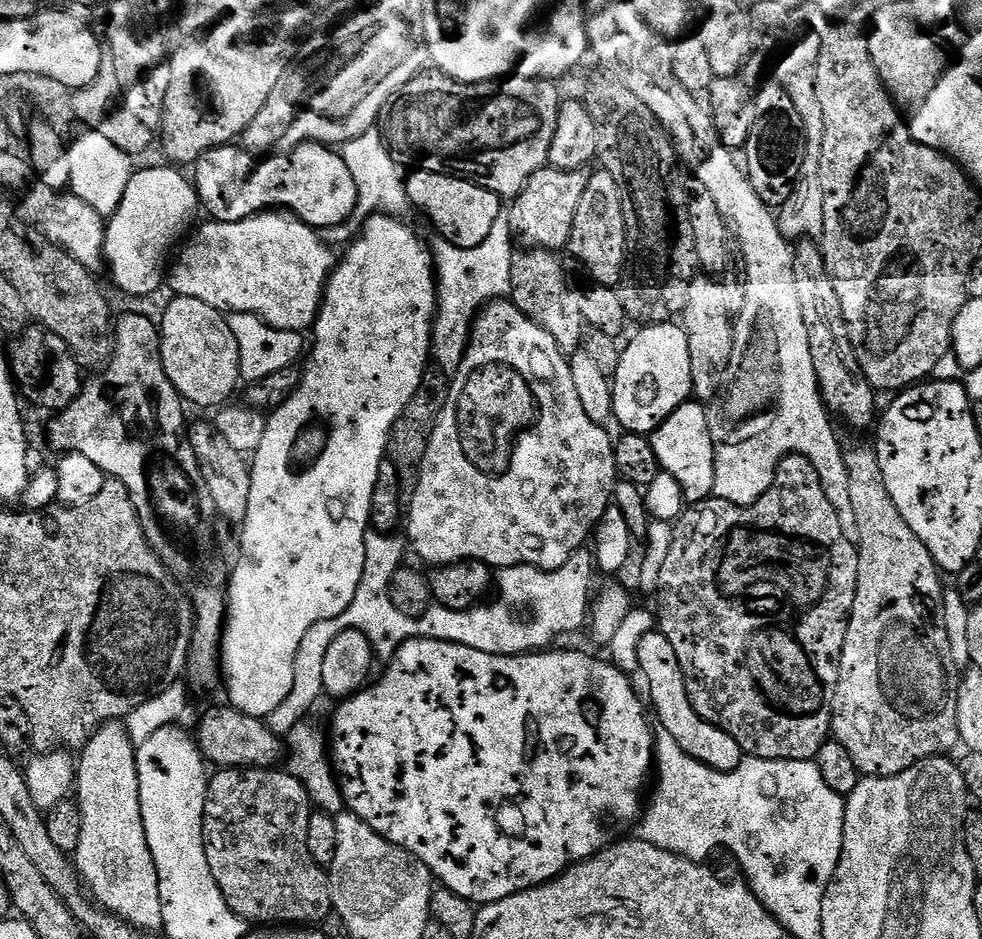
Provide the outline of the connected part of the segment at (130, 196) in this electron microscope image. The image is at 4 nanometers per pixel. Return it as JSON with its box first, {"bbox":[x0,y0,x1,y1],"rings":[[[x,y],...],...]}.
{"bbox":[105,168,200,296],"rings":[[[172,168],[137,169],[130,182],[127,183],[126,192],[123,194],[123,200],[119,204],[118,210],[109,217],[105,227],[105,263],[113,274],[112,278],[115,284],[130,296],[148,296],[160,286],[163,287],[168,268],[166,260],[172,248],[174,247],[174,250],[179,245],[178,240],[180,238],[182,240],[189,233],[193,227],[192,222],[196,212],[199,213],[200,210],[199,196],[196,193],[195,185],[189,179],[187,181],[178,172],[179,169]]]}

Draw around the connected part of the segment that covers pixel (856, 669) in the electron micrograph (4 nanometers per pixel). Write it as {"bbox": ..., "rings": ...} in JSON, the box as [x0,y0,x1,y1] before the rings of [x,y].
{"bbox":[831,444,961,777],"rings":[[[856,444],[853,448],[850,446],[844,448],[844,461],[846,462],[846,470],[850,474],[850,503],[854,506],[854,518],[858,522],[858,538],[854,541],[860,557],[858,558],[858,586],[854,594],[854,606],[852,614],[848,618],[848,629],[846,630],[846,642],[842,646],[842,654],[840,655],[840,677],[838,678],[838,686],[836,687],[836,697],[832,703],[832,730],[831,735],[842,746],[846,746],[850,758],[854,758],[854,766],[860,771],[861,777],[869,776],[893,776],[894,774],[902,774],[902,770],[906,770],[910,766],[914,766],[920,760],[926,760],[929,756],[948,756],[952,754],[955,748],[960,744],[960,735],[958,734],[958,690],[960,689],[961,673],[954,666],[954,658],[950,658],[950,638],[946,634],[946,618],[944,617],[944,593],[945,585],[940,585],[942,573],[937,568],[934,558],[930,554],[930,550],[926,550],[926,546],[914,534],[914,530],[910,530],[910,526],[906,526],[906,522],[902,518],[902,514],[898,514],[898,506],[894,506],[894,498],[890,498],[890,490],[886,490],[886,482],[882,478],[882,466],[878,466],[878,458],[876,457],[875,447],[864,444]]]}

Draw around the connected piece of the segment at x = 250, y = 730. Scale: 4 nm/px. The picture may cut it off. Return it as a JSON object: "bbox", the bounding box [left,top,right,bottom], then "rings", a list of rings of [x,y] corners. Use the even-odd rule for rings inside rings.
{"bbox":[194,708,281,768],"rings":[[[212,708],[200,720],[200,725],[194,731],[194,739],[201,756],[209,765],[216,764],[221,768],[271,768],[281,763],[281,737],[275,736],[270,726],[261,717],[239,712],[236,708]]]}

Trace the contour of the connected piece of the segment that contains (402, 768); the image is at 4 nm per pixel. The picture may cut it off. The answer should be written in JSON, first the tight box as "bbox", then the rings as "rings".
{"bbox":[330,636,654,906],"rings":[[[417,636],[417,637],[416,637],[416,639],[414,639],[414,640],[408,640],[408,641],[406,641],[406,642],[405,642],[405,644],[404,644],[404,645],[402,645],[402,647],[401,647],[401,648],[399,648],[399,649],[398,649],[398,651],[396,651],[396,652],[395,652],[395,653],[394,653],[394,655],[393,655],[393,656],[392,656],[392,659],[391,659],[391,660],[389,660],[389,661],[387,661],[387,664],[386,664],[386,667],[385,667],[385,668],[388,668],[388,669],[386,669],[386,670],[385,670],[385,672],[384,672],[384,673],[382,673],[382,674],[381,674],[381,676],[380,676],[380,681],[378,681],[378,682],[377,682],[377,684],[375,684],[375,682],[372,682],[372,683],[369,683],[369,684],[368,684],[368,685],[367,685],[367,686],[365,686],[365,687],[363,687],[363,688],[361,688],[361,689],[360,689],[360,691],[358,691],[358,692],[355,692],[355,693],[354,693],[354,694],[353,694],[353,695],[352,695],[352,696],[349,696],[349,697],[348,697],[348,699],[346,699],[346,700],[342,700],[342,701],[339,701],[339,703],[337,703],[337,704],[336,704],[336,705],[335,705],[335,707],[336,707],[336,713],[334,713],[334,714],[333,714],[333,716],[332,716],[332,732],[331,732],[331,728],[330,728],[330,759],[331,759],[331,763],[332,763],[332,764],[333,764],[333,765],[334,765],[334,771],[335,771],[335,774],[336,774],[336,776],[337,776],[337,777],[338,777],[338,781],[339,781],[339,785],[340,785],[340,792],[341,792],[341,794],[342,794],[342,796],[343,796],[343,798],[344,798],[344,803],[345,803],[345,805],[346,805],[346,808],[347,808],[347,811],[350,811],[350,812],[353,812],[353,813],[354,813],[354,814],[355,814],[355,815],[356,815],[356,816],[357,816],[357,817],[358,817],[358,818],[362,818],[362,822],[366,822],[366,823],[367,823],[367,824],[368,824],[368,825],[370,825],[370,827],[372,827],[372,828],[373,828],[373,829],[374,829],[374,830],[375,830],[375,832],[377,832],[377,833],[378,833],[378,834],[382,834],[382,838],[386,838],[386,839],[387,839],[387,840],[389,840],[389,841],[390,841],[390,842],[394,842],[394,843],[395,843],[395,844],[396,844],[396,845],[397,845],[397,846],[398,846],[398,847],[400,847],[400,848],[404,848],[404,849],[406,849],[406,850],[407,850],[407,852],[408,852],[408,853],[410,853],[410,854],[411,854],[411,856],[416,856],[416,857],[418,857],[418,858],[419,858],[419,859],[420,859],[420,861],[422,861],[422,862],[423,862],[423,864],[424,864],[424,865],[426,865],[426,867],[427,867],[427,868],[428,868],[428,869],[430,869],[430,870],[431,870],[431,871],[432,871],[432,875],[433,875],[433,877],[435,877],[435,879],[436,879],[436,880],[437,880],[437,881],[439,881],[439,883],[440,883],[440,884],[441,884],[441,885],[443,885],[443,887],[445,887],[445,888],[448,888],[448,889],[449,889],[449,890],[451,890],[451,892],[453,892],[453,893],[454,893],[454,894],[458,894],[458,895],[459,895],[459,896],[461,896],[461,897],[462,897],[462,898],[466,898],[466,899],[467,899],[467,900],[470,900],[470,901],[472,901],[472,903],[473,903],[473,904],[475,904],[475,905],[477,905],[477,906],[483,906],[483,905],[485,905],[485,904],[493,904],[493,903],[494,903],[494,902],[498,902],[498,901],[499,901],[499,900],[501,900],[501,899],[502,899],[502,898],[510,898],[510,894],[518,894],[518,893],[519,893],[519,892],[521,892],[521,891],[522,891],[522,890],[526,890],[526,889],[527,889],[527,888],[533,888],[533,887],[534,887],[534,886],[538,886],[538,885],[539,885],[539,884],[544,884],[544,883],[545,883],[545,882],[547,882],[547,881],[548,881],[548,880],[553,880],[553,878],[554,878],[554,877],[555,877],[555,876],[560,876],[560,875],[561,875],[561,874],[563,874],[563,872],[565,872],[565,870],[567,870],[567,869],[568,869],[568,868],[569,868],[569,866],[571,866],[571,865],[573,865],[573,864],[580,864],[580,863],[581,863],[581,862],[582,862],[582,861],[583,861],[583,860],[589,860],[589,859],[590,859],[590,858],[591,858],[591,856],[594,856],[594,855],[596,855],[596,853],[597,853],[597,852],[601,852],[601,850],[603,850],[603,849],[604,849],[604,848],[608,848],[608,847],[610,847],[610,845],[611,845],[611,844],[613,844],[613,843],[614,843],[614,841],[615,841],[615,840],[616,840],[616,839],[617,839],[617,838],[620,838],[620,837],[623,837],[623,836],[624,836],[624,835],[625,835],[625,833],[627,833],[627,832],[624,832],[624,831],[626,831],[626,830],[627,830],[627,828],[632,828],[632,829],[635,829],[635,828],[636,828],[636,827],[637,827],[637,824],[638,824],[638,821],[639,821],[639,819],[640,819],[640,817],[641,817],[641,815],[642,815],[642,800],[641,800],[641,804],[640,804],[640,795],[642,795],[642,794],[643,794],[643,792],[644,792],[644,783],[646,783],[646,782],[647,782],[647,780],[648,780],[648,776],[649,776],[649,780],[650,780],[650,773],[651,773],[651,772],[652,772],[652,771],[653,771],[653,768],[654,768],[654,728],[653,728],[653,725],[651,725],[651,726],[650,726],[650,725],[648,725],[648,716],[649,716],[649,713],[648,713],[648,712],[647,712],[647,711],[646,711],[646,704],[645,704],[645,701],[644,701],[644,700],[643,700],[643,699],[642,699],[642,696],[641,696],[641,700],[642,700],[642,701],[640,701],[640,696],[639,696],[639,694],[638,694],[638,693],[636,693],[636,692],[635,692],[635,690],[634,690],[634,689],[632,689],[632,684],[631,684],[631,682],[633,682],[633,681],[632,681],[632,680],[631,680],[631,679],[630,679],[630,676],[629,676],[629,675],[628,675],[628,674],[627,674],[627,673],[625,673],[625,672],[622,672],[622,671],[620,671],[620,670],[619,670],[619,669],[618,669],[618,668],[617,668],[617,667],[616,667],[616,665],[615,665],[615,664],[614,664],[614,663],[612,663],[612,662],[609,662],[609,661],[608,661],[608,660],[607,660],[607,659],[605,659],[605,660],[606,660],[606,661],[604,661],[604,660],[595,660],[595,658],[594,658],[594,657],[592,657],[592,656],[587,656],[587,654],[586,654],[586,653],[584,653],[584,652],[552,652],[552,651],[556,651],[556,650],[537,650],[537,651],[534,651],[534,652],[529,652],[529,653],[527,653],[527,654],[525,654],[525,655],[522,655],[522,656],[495,656],[495,655],[494,655],[494,654],[482,654],[482,650],[474,650],[474,649],[473,649],[473,648],[471,648],[471,647],[470,647],[470,646],[462,646],[462,645],[461,645],[461,644],[455,644],[455,643],[454,643],[454,642],[446,642],[446,641],[445,641],[445,640],[434,640],[434,639],[432,639],[432,637],[430,637],[430,636]]]}

